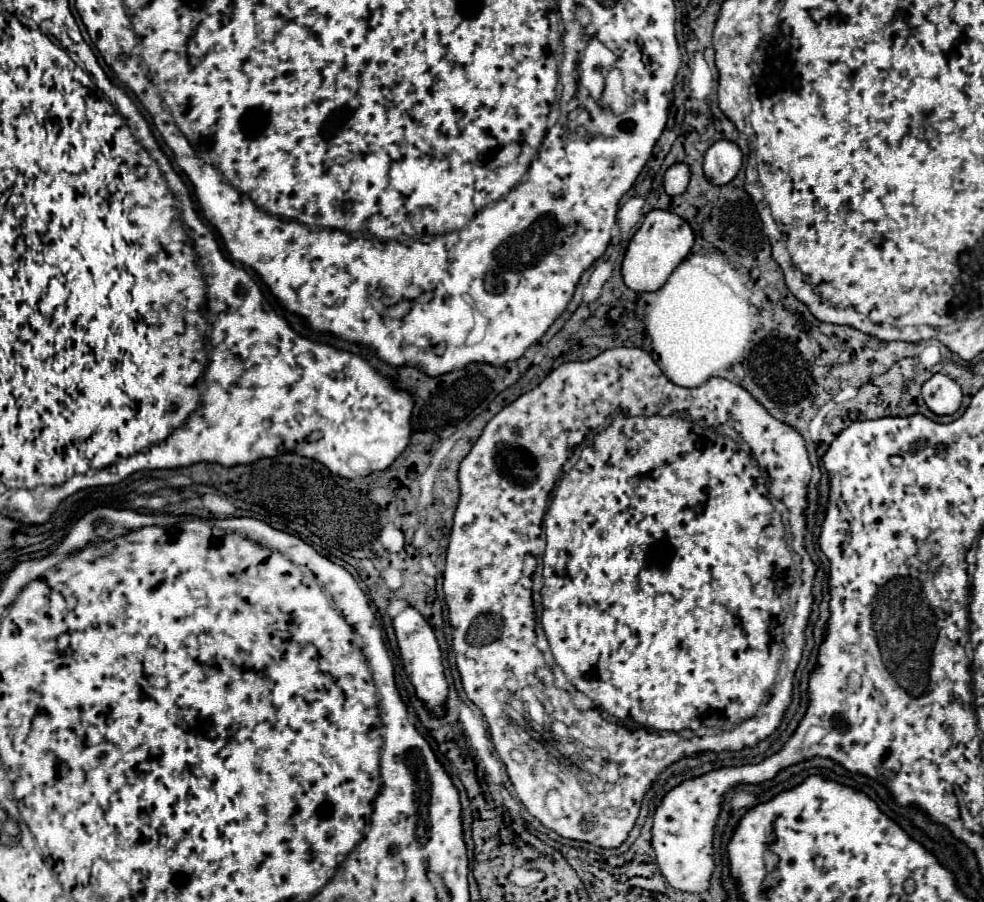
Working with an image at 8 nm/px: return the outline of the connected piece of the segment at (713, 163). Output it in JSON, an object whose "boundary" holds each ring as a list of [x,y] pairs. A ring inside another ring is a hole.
{"boundary":[[[717,141],[705,153],[703,173],[713,185],[727,185],[741,169],[741,149],[731,141]]]}

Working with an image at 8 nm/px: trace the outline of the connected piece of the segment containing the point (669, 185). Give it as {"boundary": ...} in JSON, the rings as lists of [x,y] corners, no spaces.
{"boundary":[[[683,163],[669,167],[663,177],[663,189],[669,197],[681,195],[687,189],[687,183],[689,183],[689,167]]]}

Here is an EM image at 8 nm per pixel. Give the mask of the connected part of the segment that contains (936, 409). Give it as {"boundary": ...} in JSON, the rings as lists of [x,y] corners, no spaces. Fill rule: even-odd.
{"boundary":[[[933,375],[921,389],[925,405],[935,415],[953,415],[961,407],[961,387],[947,375]]]}

